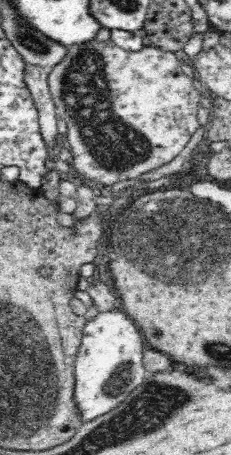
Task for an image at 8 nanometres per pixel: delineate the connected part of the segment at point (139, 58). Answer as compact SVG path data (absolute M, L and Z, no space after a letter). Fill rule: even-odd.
M96 37L87 40L87 42L73 42L68 45L69 49L65 58L61 59L61 62L57 62L55 66L49 68L49 78L47 80L49 92L56 106L57 116L59 119L64 120L68 126L68 133L65 136L67 141L66 146L72 151L72 161L70 164L79 173L89 178L93 183L101 182L103 185L113 185L113 182L119 180L125 180L129 178L135 178L143 173L147 173L152 169L157 169L165 163L169 163L185 148L185 145L197 128L199 128L199 90L193 85L193 79L191 79L183 70L181 65L183 63L183 57L178 53L172 53L169 51L163 51L153 46L146 46L139 52L131 52L122 49L117 46L113 39L97 40Z

